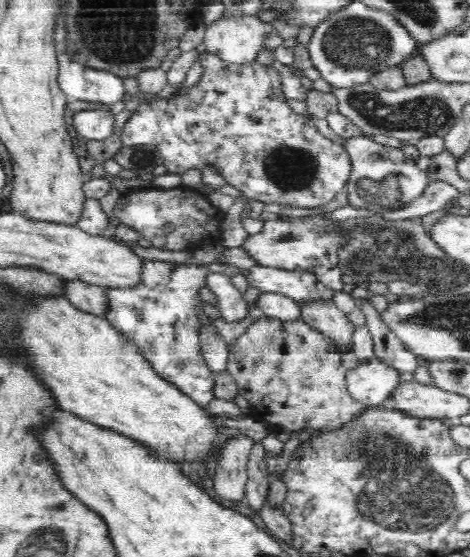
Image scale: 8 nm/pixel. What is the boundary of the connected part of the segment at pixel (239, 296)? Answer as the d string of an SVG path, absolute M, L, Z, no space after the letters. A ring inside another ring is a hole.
M213 272L209 275L208 289L217 295L217 309L225 321L247 321L251 317L251 303L247 301L245 292L237 289L233 279L225 274Z

